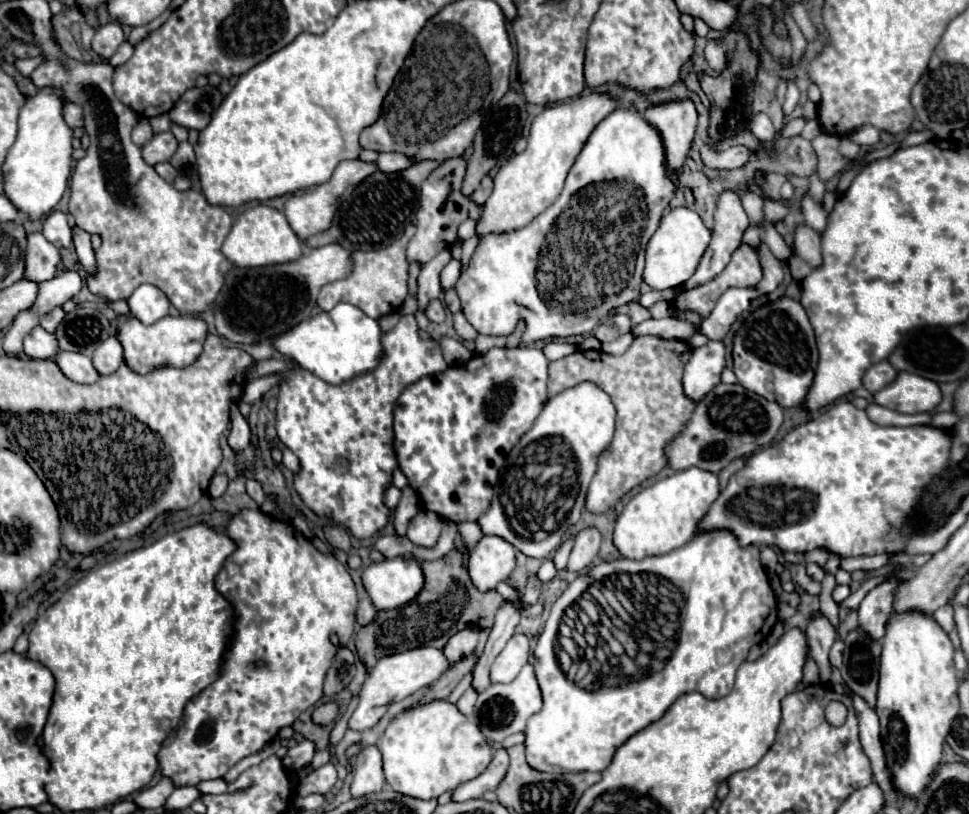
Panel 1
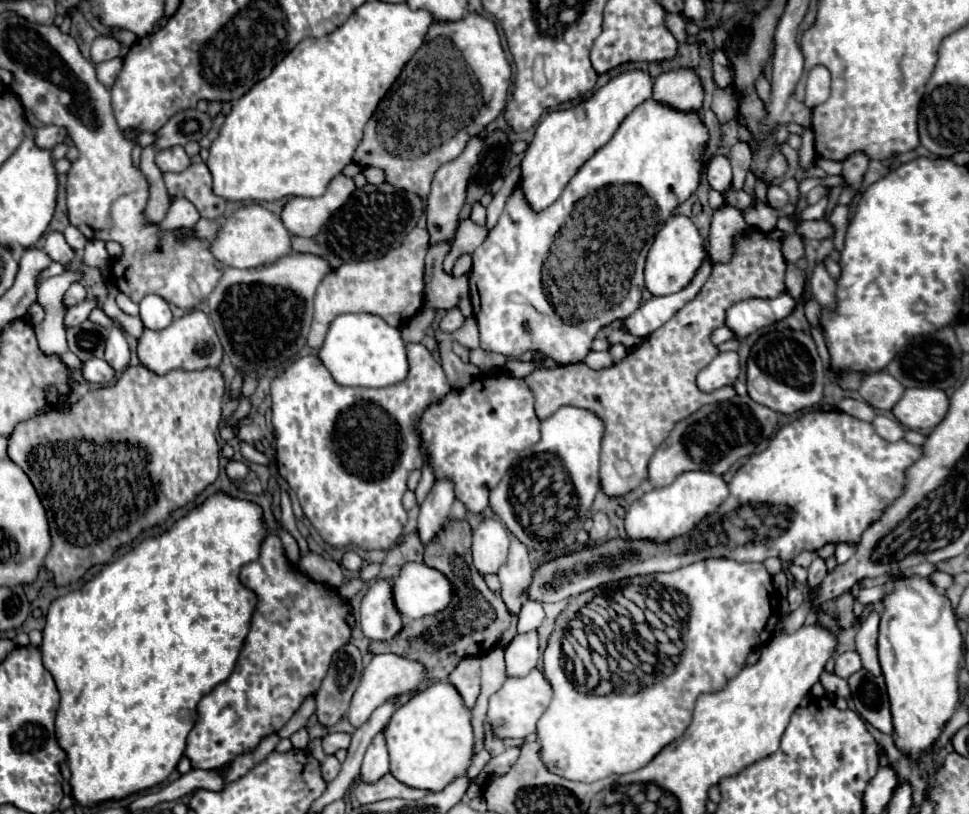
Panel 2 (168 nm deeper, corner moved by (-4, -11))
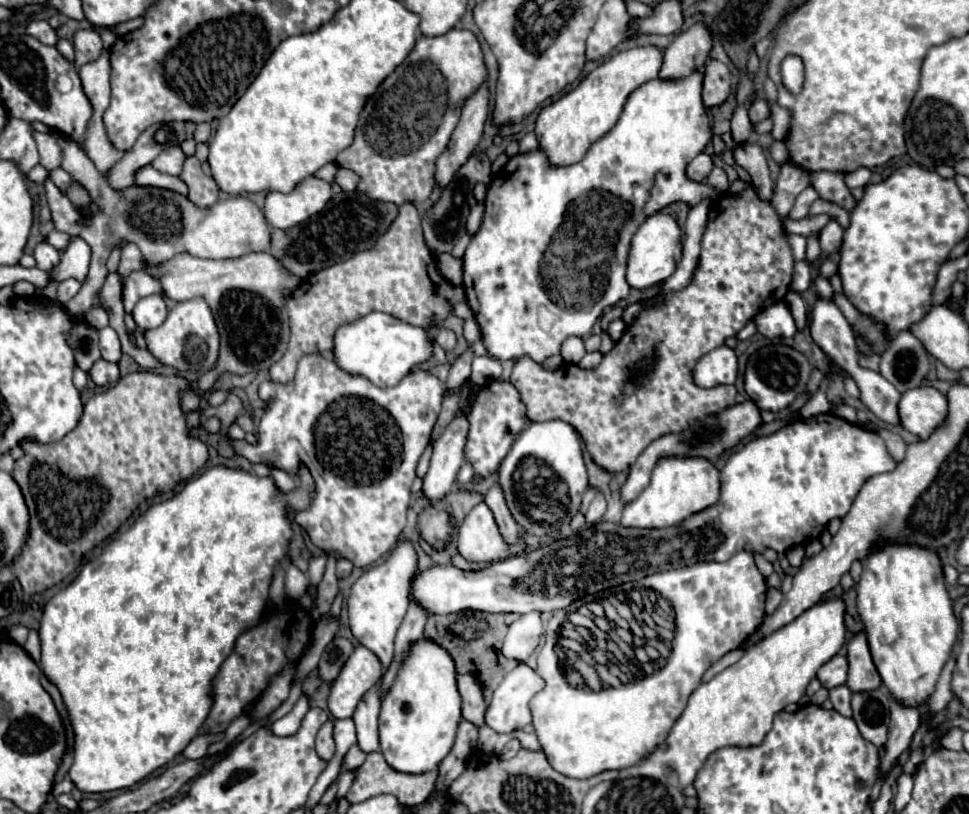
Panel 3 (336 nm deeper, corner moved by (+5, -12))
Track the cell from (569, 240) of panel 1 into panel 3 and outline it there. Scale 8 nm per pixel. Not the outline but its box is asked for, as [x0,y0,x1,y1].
[463,72,721,364]

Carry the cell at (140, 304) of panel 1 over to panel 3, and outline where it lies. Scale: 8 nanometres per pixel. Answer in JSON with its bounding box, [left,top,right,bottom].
[133,294,167,330]

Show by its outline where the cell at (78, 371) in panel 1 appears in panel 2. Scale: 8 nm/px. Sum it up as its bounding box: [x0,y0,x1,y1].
[82,359,116,385]

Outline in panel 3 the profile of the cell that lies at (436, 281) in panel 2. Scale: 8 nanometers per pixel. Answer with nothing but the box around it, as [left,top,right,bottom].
[423,152,491,256]

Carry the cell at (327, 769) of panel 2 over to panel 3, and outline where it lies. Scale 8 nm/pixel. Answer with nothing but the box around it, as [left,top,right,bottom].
[315,722,335,762]

